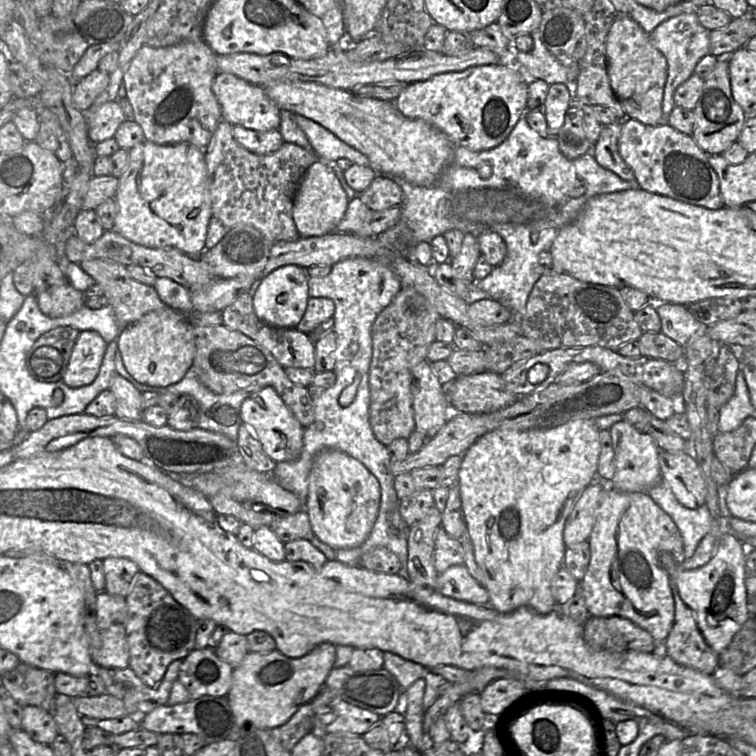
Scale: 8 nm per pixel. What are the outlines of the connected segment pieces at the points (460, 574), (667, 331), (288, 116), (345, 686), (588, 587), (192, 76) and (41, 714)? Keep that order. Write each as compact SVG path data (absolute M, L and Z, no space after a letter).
M465 564L453 565L438 575L436 591L443 596L489 606L488 590L469 573Z
M666 303L658 306L657 312L662 323L661 332L682 347L693 337L707 333L707 327L693 316L685 305Z
M280 110L280 114L281 123L278 129L284 142L293 143L307 150L312 150L319 160L327 163L335 163L336 160L345 158L352 161L353 164L371 167L370 161L363 153L340 140L317 122L285 110Z
M348 665L333 667L325 680L324 687L331 690L344 702L376 713L381 718L396 710L401 694L398 681L384 667L377 670L356 670Z
M614 488L605 491L597 510L595 524L588 539L591 559L581 581L586 608L591 616L620 616L648 631L662 645L668 637L675 618L675 602L670 576L660 561L661 553L670 553L677 565L683 563L682 535L672 518L646 492L623 492Z
M203 39L160 48L143 45L124 71L123 88L145 140L161 145L188 142L204 150L223 120L212 91L217 74L216 54Z
M34 705L23 707L21 729L34 741L46 745L51 745L58 735L52 713Z

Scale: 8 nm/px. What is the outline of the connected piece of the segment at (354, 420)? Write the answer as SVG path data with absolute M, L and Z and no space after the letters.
M353 257L332 265L331 272L322 277L308 278L310 297L326 297L335 303L332 331L337 335L336 361L333 372L336 382L332 387L316 389L310 385L314 401L314 422L304 431L303 451L297 460L278 462L269 476L282 488L293 492L303 500L308 490L308 475L315 456L324 449L335 449L360 461L377 478L381 499L373 529L359 546L336 549L335 558L349 566L358 566L360 557L378 546L383 546L398 555L401 561L399 575L408 578L407 536L394 535L393 510L399 503L390 471L391 456L386 445L374 435L370 424L369 370L373 354L372 326L379 313L402 289L399 277L391 266L380 259Z

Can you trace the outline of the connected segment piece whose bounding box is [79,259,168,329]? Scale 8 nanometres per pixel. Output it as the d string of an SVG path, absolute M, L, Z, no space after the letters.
M105 259L85 260L79 265L101 286L103 295L115 312L120 329L139 320L148 312L168 307L161 301L154 286L134 280L128 273L126 265Z

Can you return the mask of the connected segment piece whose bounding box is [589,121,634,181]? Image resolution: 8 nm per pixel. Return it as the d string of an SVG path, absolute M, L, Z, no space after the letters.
M621 121L603 125L597 142L592 145L589 154L606 170L616 174L625 181L634 180L634 173L622 159L618 151L621 133Z

